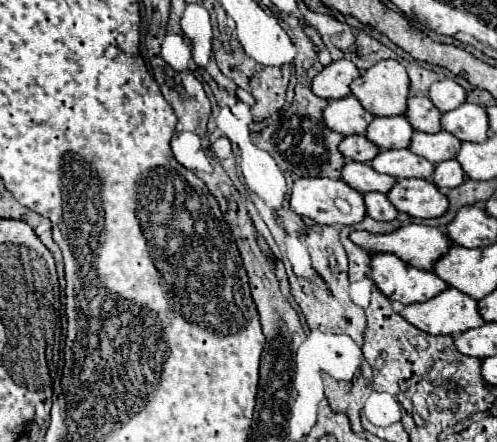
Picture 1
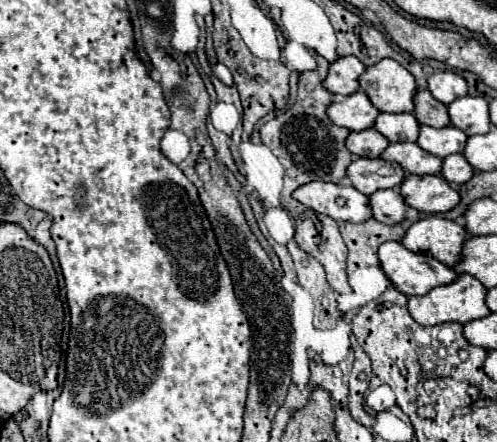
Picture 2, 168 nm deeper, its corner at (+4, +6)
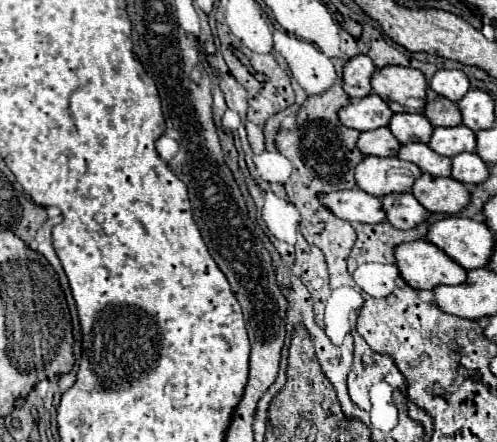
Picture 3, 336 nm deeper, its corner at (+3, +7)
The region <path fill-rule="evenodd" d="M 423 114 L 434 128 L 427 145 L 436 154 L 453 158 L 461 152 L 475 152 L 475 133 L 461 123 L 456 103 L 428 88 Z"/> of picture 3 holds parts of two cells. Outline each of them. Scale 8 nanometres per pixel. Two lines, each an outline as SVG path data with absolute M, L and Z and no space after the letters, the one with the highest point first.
M430 88L427 89L427 99L423 114L428 118L433 128L452 127L461 124L461 114L456 103L436 94Z
M461 123L458 126L434 128L427 145L436 154L453 158L461 152L475 152L476 137L474 131Z

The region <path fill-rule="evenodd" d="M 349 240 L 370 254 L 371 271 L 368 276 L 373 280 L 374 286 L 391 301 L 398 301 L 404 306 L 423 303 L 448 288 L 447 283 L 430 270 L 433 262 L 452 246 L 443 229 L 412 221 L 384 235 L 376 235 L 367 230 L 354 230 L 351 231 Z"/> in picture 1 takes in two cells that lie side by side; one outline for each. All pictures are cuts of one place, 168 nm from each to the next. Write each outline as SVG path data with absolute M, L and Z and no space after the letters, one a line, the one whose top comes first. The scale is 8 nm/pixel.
M412 221L407 225L400 225L396 231L385 233L384 235L371 233L367 230L354 230L349 235L351 240L357 247L363 249L370 254L370 257L377 253L390 253L396 255L403 263L408 263L417 269L430 270L433 262L444 255L452 244L447 238L446 232L443 229L420 224L419 221Z
M377 253L369 257L370 273L368 276L373 280L374 286L391 301L398 301L404 306L412 303L423 303L439 295L441 291L448 288L447 283L432 273L431 270L421 270L408 263L403 263L396 255L390 253Z

